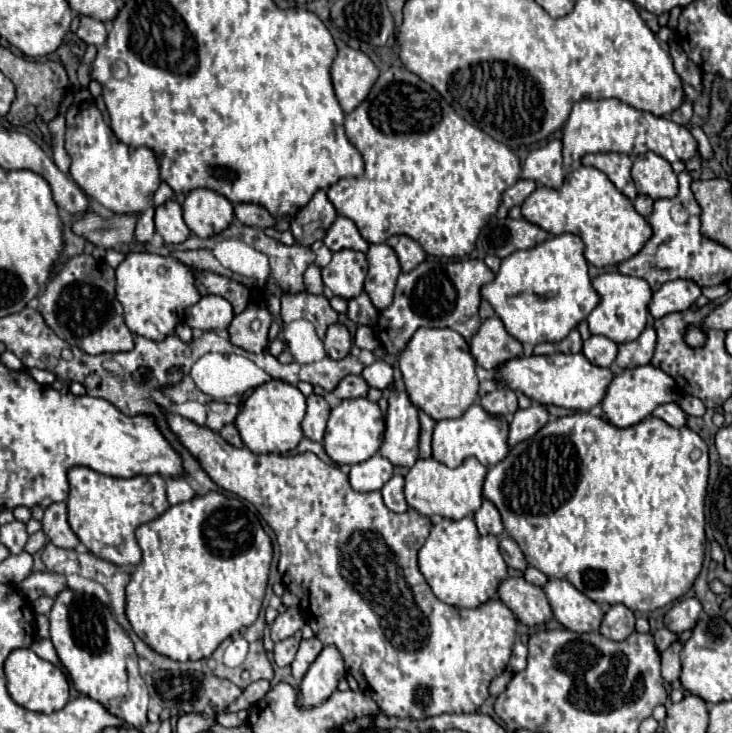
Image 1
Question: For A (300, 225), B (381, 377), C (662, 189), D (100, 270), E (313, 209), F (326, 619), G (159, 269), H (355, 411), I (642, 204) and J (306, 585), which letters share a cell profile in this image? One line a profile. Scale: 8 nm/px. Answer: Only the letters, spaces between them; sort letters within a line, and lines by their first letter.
A E
B
C
D
F J
G
H
I

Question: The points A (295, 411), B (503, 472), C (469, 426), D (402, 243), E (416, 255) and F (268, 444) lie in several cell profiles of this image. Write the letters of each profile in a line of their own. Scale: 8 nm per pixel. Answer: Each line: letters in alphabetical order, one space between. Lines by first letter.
A F
B
C
D E

